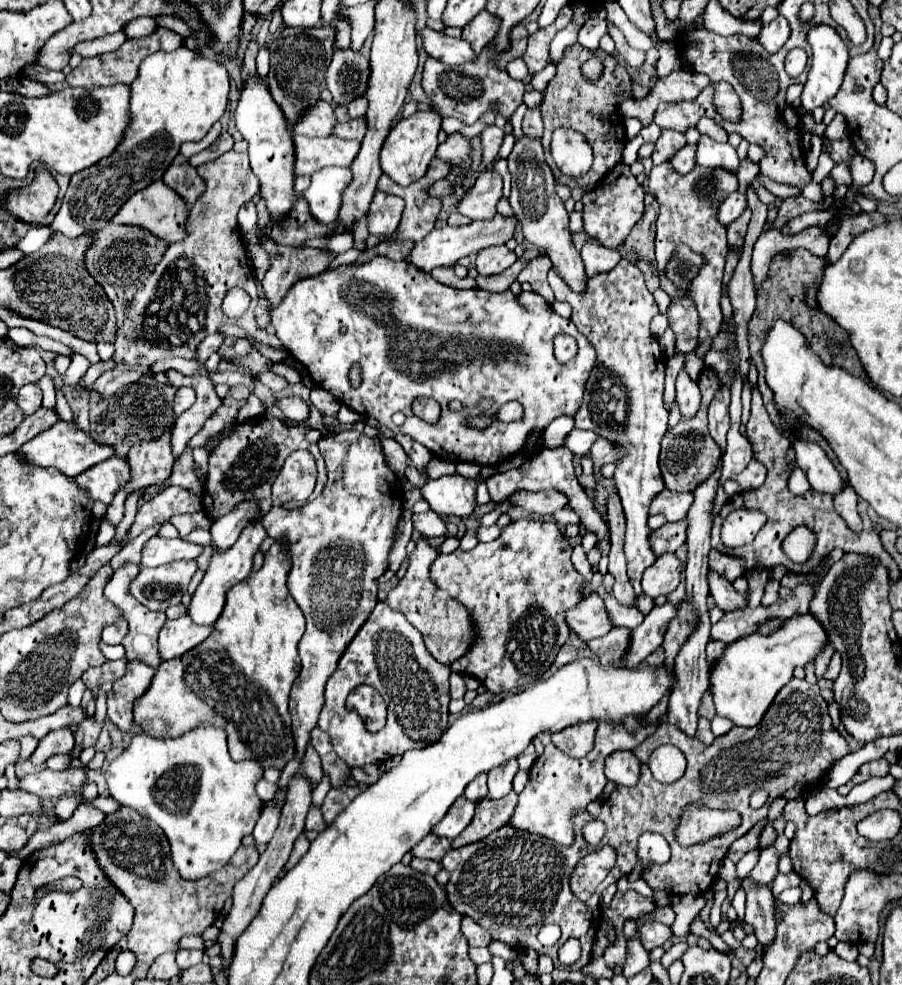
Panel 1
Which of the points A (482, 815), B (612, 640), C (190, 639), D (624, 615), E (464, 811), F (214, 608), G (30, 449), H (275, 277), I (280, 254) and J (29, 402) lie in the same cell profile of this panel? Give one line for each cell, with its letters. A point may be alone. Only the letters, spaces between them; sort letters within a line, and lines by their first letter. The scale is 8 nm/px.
A
B
C
D
E
F
G
H I
J

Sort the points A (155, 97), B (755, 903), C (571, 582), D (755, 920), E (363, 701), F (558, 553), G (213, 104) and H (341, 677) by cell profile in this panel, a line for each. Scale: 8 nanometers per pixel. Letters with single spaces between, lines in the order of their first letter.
A G
B D
C F
E
H

